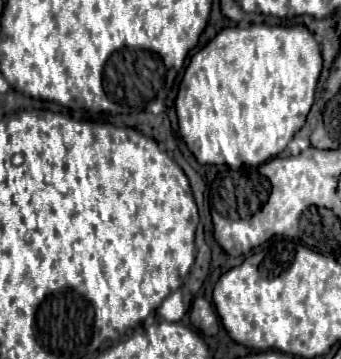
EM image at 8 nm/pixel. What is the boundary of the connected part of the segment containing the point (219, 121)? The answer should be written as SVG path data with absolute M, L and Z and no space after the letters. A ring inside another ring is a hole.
M251 24L247 28L223 28L221 32L217 32L217 36L213 40L209 40L201 50L197 50L183 74L183 80L179 84L179 92L175 98L175 108L177 108L177 118L179 118L179 134L185 140L187 148L193 152L193 156L201 162L201 164L227 164L231 168L239 168L241 164L245 166L261 166L263 162L275 158L293 138L293 134L305 124L307 112L313 104L313 96L315 96L315 86L317 86L317 78L321 72L321 48L315 40L315 36L303 26L269 26L269 24Z

